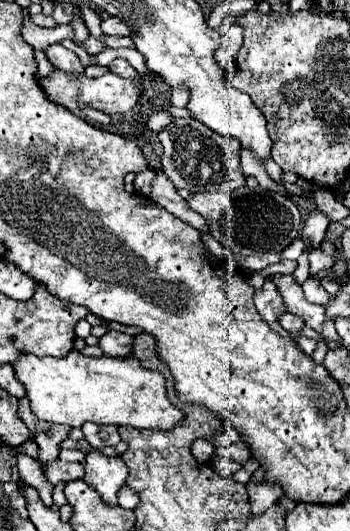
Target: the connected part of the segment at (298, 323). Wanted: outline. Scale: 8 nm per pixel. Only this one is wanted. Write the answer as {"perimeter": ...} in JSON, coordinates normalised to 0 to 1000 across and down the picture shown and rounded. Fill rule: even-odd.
{"perimeter":[[[817,588],[811,595],[800,595],[800,610],[811,614],[811,621],[823,621],[834,629],[834,637],[857,637],[863,633],[863,618],[869,618],[869,603],[846,591]]]}

